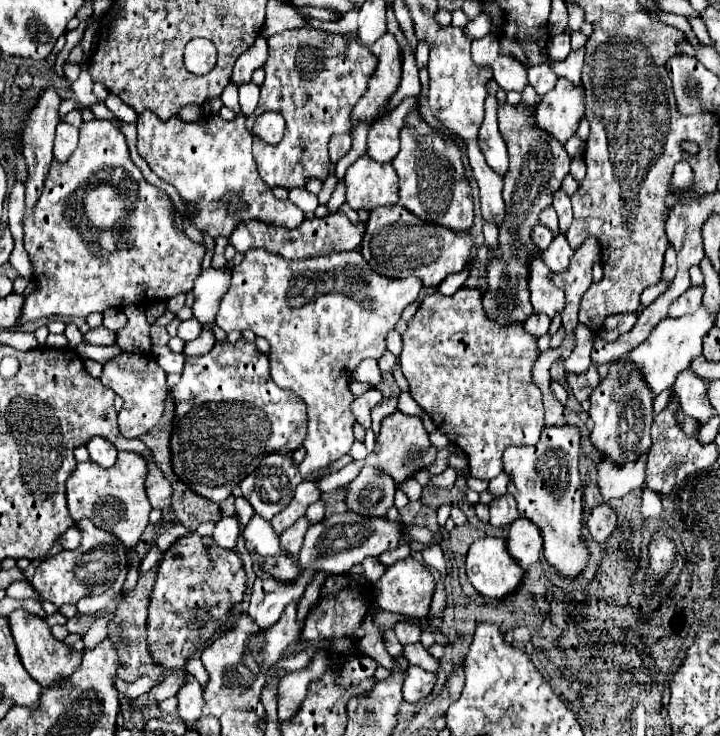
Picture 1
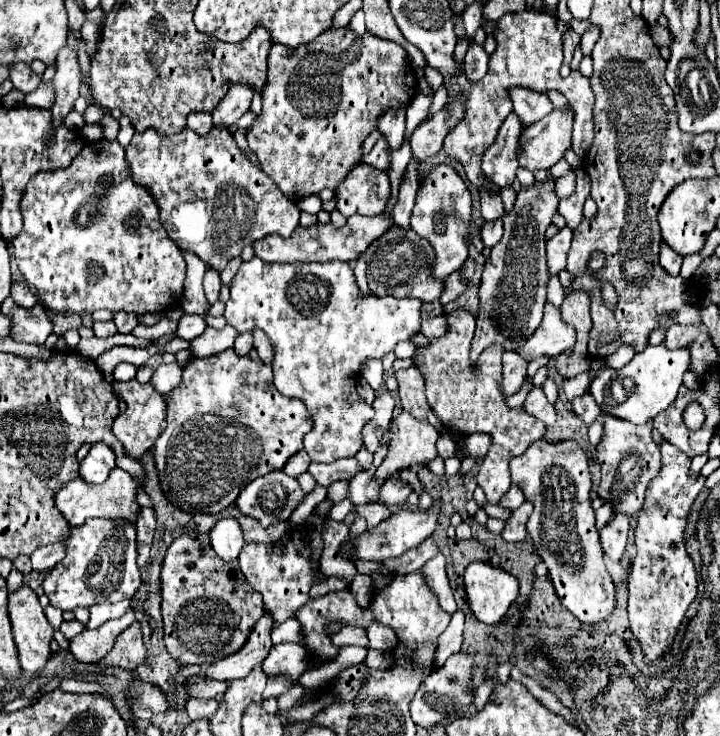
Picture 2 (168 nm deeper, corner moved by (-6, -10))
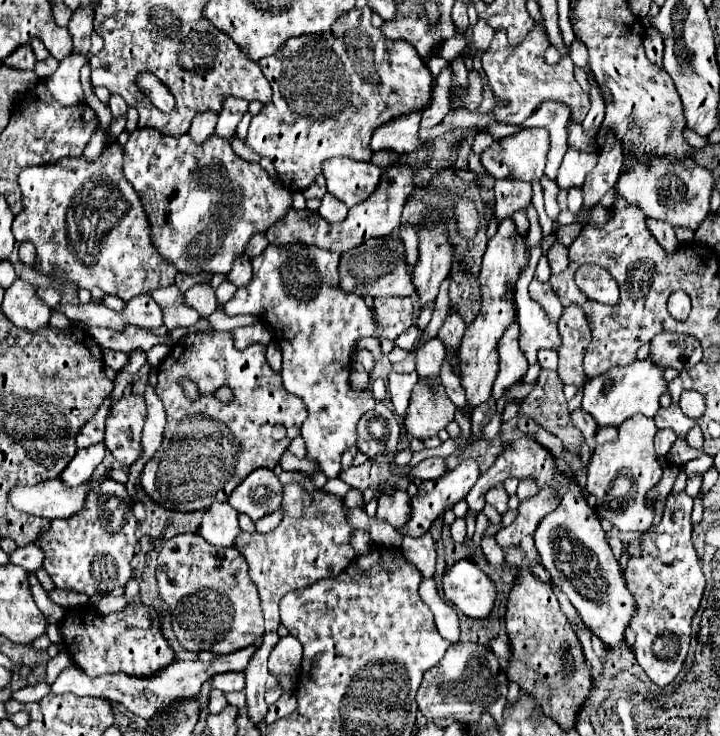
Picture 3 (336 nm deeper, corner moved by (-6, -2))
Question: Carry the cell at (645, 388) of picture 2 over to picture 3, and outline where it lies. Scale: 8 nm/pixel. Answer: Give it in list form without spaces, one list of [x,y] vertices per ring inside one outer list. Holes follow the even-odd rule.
[[[651,356],[645,360],[635,360],[631,366],[615,366],[601,374],[599,378],[587,380],[583,386],[583,410],[587,410],[599,426],[619,426],[629,416],[641,412],[653,418],[659,410],[659,398],[667,392],[667,380],[663,376],[663,368],[651,362]]]

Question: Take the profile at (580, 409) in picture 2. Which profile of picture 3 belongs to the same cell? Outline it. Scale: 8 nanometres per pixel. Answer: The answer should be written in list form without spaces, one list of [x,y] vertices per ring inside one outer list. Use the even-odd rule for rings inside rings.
[[[577,408],[571,412],[571,420],[573,424],[585,434],[585,438],[591,438],[595,436],[595,430],[597,430],[597,422],[591,418],[591,414],[585,414],[583,408]]]

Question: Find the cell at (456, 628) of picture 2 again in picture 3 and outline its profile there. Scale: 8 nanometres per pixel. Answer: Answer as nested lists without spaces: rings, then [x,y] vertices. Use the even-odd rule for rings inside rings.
[[[423,578],[421,588],[419,588],[421,600],[431,608],[433,616],[435,616],[435,624],[439,634],[449,640],[451,644],[459,642],[459,616],[455,612],[455,608],[451,604],[447,604],[435,588],[435,582],[429,578]]]

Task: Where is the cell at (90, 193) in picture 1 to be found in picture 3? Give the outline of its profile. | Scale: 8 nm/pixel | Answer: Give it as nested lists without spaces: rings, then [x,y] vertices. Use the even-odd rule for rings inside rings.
[[[111,142],[103,148],[101,156],[95,160],[95,162],[87,162],[85,156],[79,156],[79,158],[63,158],[55,164],[47,164],[47,166],[33,166],[33,168],[25,168],[21,174],[19,174],[19,186],[21,186],[21,194],[23,194],[23,210],[15,216],[15,222],[13,222],[13,236],[19,244],[23,242],[31,242],[35,246],[35,264],[33,268],[43,274],[43,276],[49,276],[51,272],[55,274],[55,278],[63,280],[63,282],[73,282],[75,286],[79,288],[101,288],[105,294],[113,294],[113,296],[119,296],[121,300],[131,300],[133,296],[139,296],[139,294],[149,294],[157,288],[167,288],[171,284],[175,284],[175,276],[177,276],[177,270],[171,262],[167,262],[159,250],[155,250],[155,244],[151,242],[151,224],[147,222],[147,212],[143,210],[143,202],[139,202],[139,194],[135,194],[135,188],[123,178],[123,146],[119,142]]]

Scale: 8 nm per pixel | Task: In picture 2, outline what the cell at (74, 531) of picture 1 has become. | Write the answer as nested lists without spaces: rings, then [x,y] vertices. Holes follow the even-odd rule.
[[[47,544],[31,554],[31,566],[35,572],[51,570],[63,558],[63,544]]]

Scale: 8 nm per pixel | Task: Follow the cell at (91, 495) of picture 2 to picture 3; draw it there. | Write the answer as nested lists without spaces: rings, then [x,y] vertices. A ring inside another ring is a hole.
[[[101,464],[85,484],[71,488],[63,486],[63,482],[55,478],[49,482],[41,482],[37,486],[13,488],[9,500],[17,510],[33,516],[43,516],[49,520],[71,518],[71,514],[83,510],[83,502],[87,502],[87,490],[91,490],[91,482],[103,482],[107,478],[111,478],[109,468]]]

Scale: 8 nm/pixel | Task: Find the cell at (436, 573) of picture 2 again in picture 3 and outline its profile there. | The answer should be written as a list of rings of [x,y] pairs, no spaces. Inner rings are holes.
[[[429,532],[423,534],[421,538],[403,536],[401,552],[413,566],[417,566],[417,570],[423,574],[423,578],[433,578],[437,552],[435,552],[435,544],[433,544],[433,538]]]

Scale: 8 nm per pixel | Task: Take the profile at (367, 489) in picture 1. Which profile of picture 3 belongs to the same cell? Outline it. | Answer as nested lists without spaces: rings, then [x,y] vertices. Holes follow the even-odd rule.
[[[429,458],[419,462],[417,466],[411,468],[411,472],[407,474],[409,482],[413,480],[431,480],[431,478],[439,478],[445,474],[445,462],[443,458]]]

